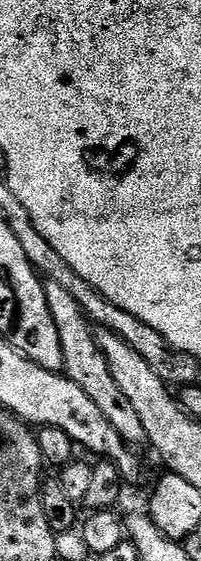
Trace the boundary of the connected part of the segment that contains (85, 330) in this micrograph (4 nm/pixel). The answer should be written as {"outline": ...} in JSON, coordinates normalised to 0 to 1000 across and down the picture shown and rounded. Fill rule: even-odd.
{"outline":[[[224,499],[224,522],[234,524],[234,549],[254,553],[254,563],[274,567],[274,585],[294,588],[294,613],[313,617],[313,645],[323,647],[313,663],[338,670],[473,724],[572,759],[572,766],[617,781],[627,791],[647,795],[716,793],[726,790],[711,752],[692,747],[692,736],[677,734],[647,711],[592,695],[587,683],[572,681],[567,668],[552,667],[552,652],[532,649],[532,638],[512,635],[512,624],[493,620],[473,579],[448,570],[443,561],[408,553],[393,538],[353,531],[338,517],[313,517],[294,503],[269,499]]]}

